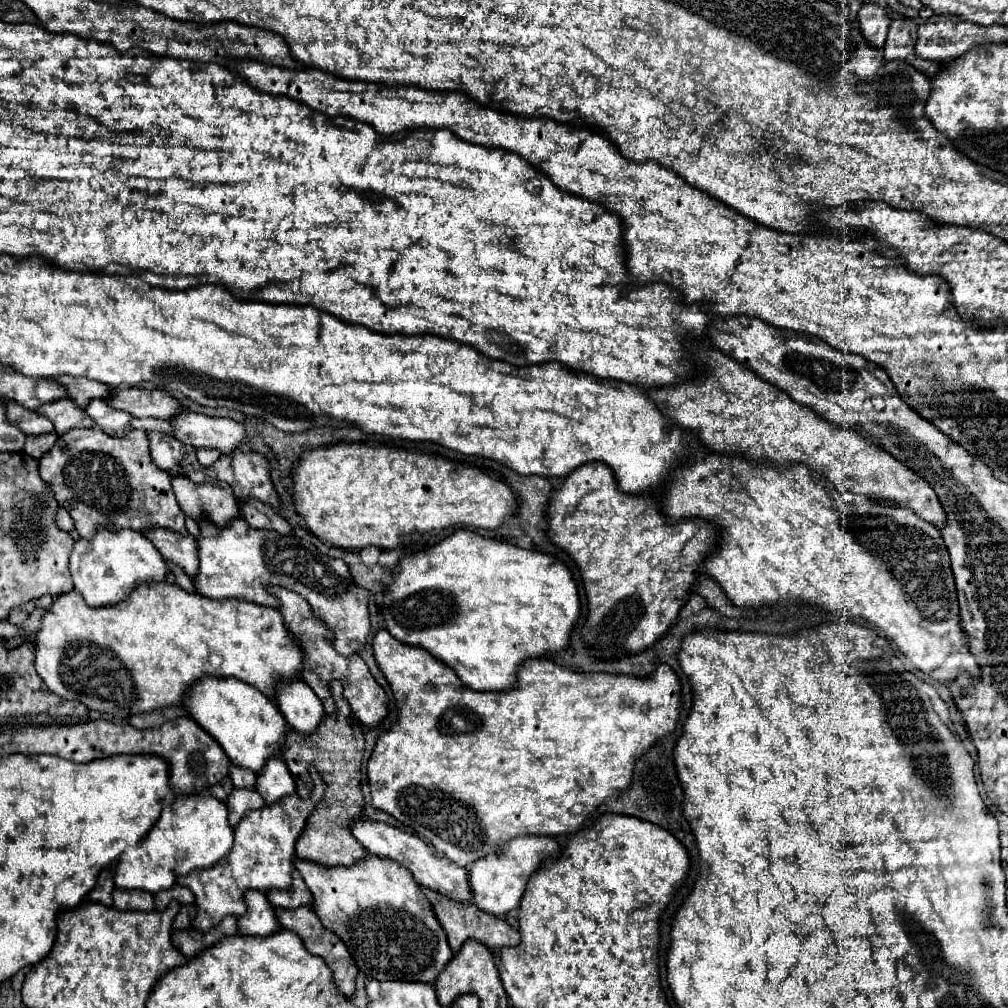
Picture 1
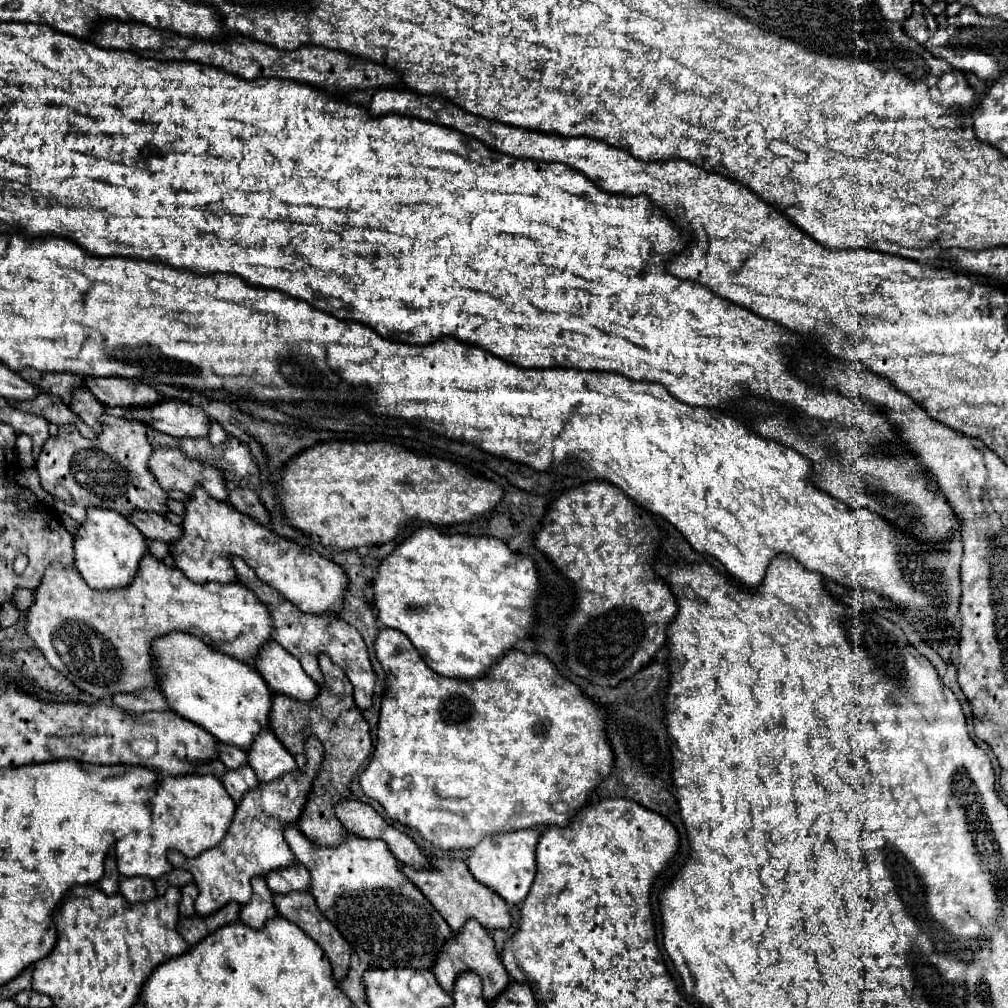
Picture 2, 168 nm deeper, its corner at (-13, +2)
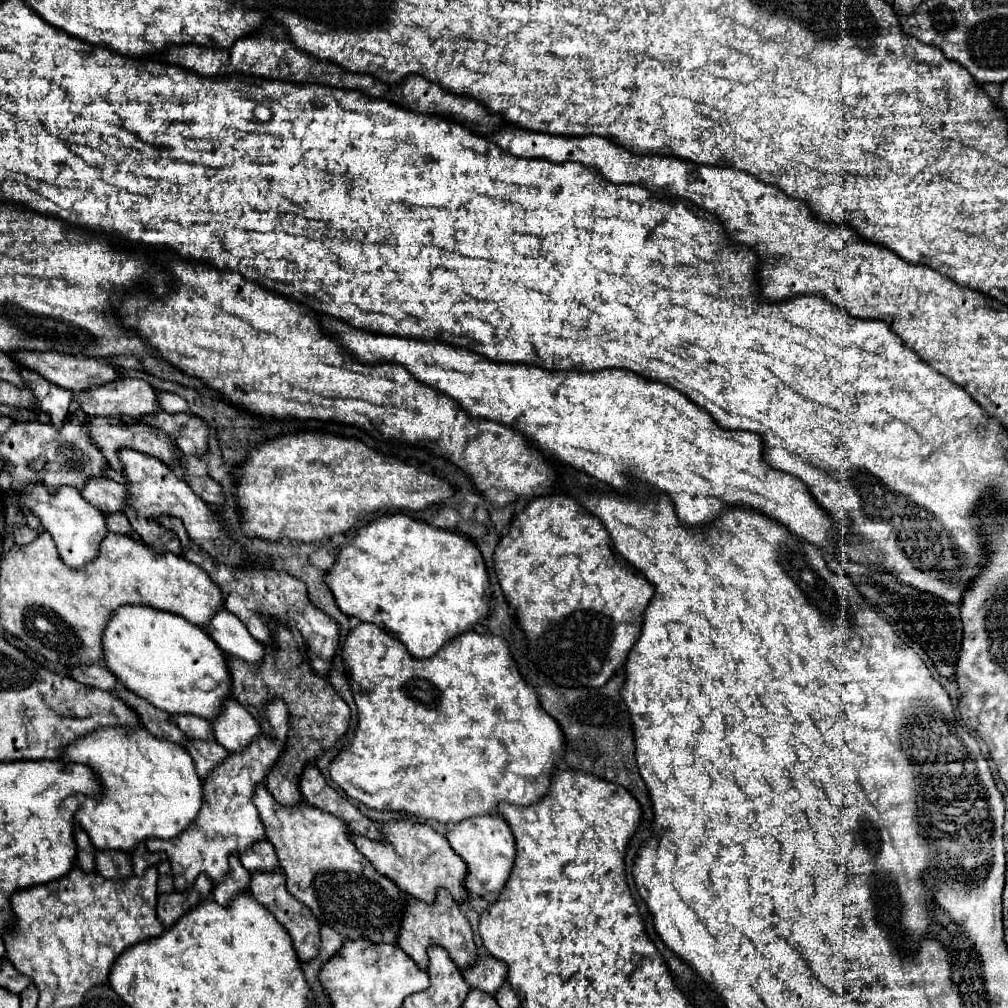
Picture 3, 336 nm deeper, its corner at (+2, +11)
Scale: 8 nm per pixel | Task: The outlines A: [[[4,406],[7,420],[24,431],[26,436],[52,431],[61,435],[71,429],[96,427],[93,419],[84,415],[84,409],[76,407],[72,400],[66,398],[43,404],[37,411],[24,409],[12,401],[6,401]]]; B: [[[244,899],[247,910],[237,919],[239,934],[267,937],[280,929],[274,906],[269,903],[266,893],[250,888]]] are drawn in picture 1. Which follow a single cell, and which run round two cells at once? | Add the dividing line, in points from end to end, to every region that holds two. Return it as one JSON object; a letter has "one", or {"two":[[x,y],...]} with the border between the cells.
{"A":{"two":[[35,411],[43,415],[52,424],[54,430]]},"B":"one"}

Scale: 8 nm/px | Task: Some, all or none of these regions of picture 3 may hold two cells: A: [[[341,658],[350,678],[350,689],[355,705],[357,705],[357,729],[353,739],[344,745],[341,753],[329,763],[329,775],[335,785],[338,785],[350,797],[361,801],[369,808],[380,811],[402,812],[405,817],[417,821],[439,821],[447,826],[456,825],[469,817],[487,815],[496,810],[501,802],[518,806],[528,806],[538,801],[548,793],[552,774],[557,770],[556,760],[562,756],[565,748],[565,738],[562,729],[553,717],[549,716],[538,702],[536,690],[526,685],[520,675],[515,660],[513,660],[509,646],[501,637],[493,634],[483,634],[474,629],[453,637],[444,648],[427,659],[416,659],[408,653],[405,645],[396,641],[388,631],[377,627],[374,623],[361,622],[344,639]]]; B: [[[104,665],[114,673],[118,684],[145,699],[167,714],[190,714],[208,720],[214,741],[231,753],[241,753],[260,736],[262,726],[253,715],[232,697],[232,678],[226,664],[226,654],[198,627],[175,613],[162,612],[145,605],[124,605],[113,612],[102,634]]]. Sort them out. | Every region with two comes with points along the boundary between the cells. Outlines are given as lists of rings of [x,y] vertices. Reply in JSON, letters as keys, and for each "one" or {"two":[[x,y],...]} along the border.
{"A":"one","B":{"two":[[231,697],[226,700],[218,714],[213,719],[208,720]]}}

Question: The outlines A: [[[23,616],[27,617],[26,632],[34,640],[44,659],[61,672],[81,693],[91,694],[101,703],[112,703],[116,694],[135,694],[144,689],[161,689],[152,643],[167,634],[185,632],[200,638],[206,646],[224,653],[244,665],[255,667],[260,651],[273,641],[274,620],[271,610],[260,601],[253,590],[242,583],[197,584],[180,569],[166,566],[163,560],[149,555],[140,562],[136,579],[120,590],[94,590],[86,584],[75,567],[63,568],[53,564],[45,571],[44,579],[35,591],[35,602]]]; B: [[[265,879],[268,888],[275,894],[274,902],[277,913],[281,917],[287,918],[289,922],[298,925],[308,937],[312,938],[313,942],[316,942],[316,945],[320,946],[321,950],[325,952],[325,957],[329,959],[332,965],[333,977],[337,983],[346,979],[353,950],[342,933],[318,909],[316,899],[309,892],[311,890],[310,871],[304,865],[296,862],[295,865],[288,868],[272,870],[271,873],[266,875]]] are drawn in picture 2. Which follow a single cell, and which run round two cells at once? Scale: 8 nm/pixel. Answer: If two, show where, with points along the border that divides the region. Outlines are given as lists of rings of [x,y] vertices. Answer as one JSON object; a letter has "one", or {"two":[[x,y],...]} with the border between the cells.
{"A":"one","B":{"two":[[308,892],[292,891],[275,895]]}}

